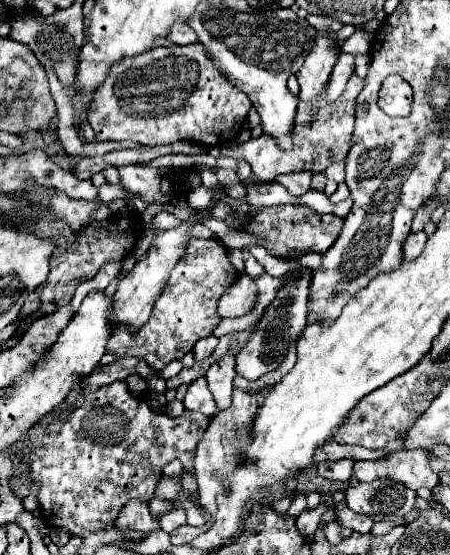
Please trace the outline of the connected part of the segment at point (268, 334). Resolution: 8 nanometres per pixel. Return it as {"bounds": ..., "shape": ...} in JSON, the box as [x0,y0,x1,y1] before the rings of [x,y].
{"bounds":[236,267,312,381],"shape":[[[296,267],[296,269],[288,271],[284,277],[290,277],[290,281],[284,281],[284,285],[278,289],[276,299],[272,303],[268,303],[268,307],[264,309],[254,333],[248,339],[248,343],[236,355],[236,373],[248,381],[256,381],[256,379],[264,377],[266,373],[278,369],[282,365],[286,353],[288,353],[290,343],[296,341],[302,335],[304,327],[308,325],[306,301],[308,301],[312,269]]]}

